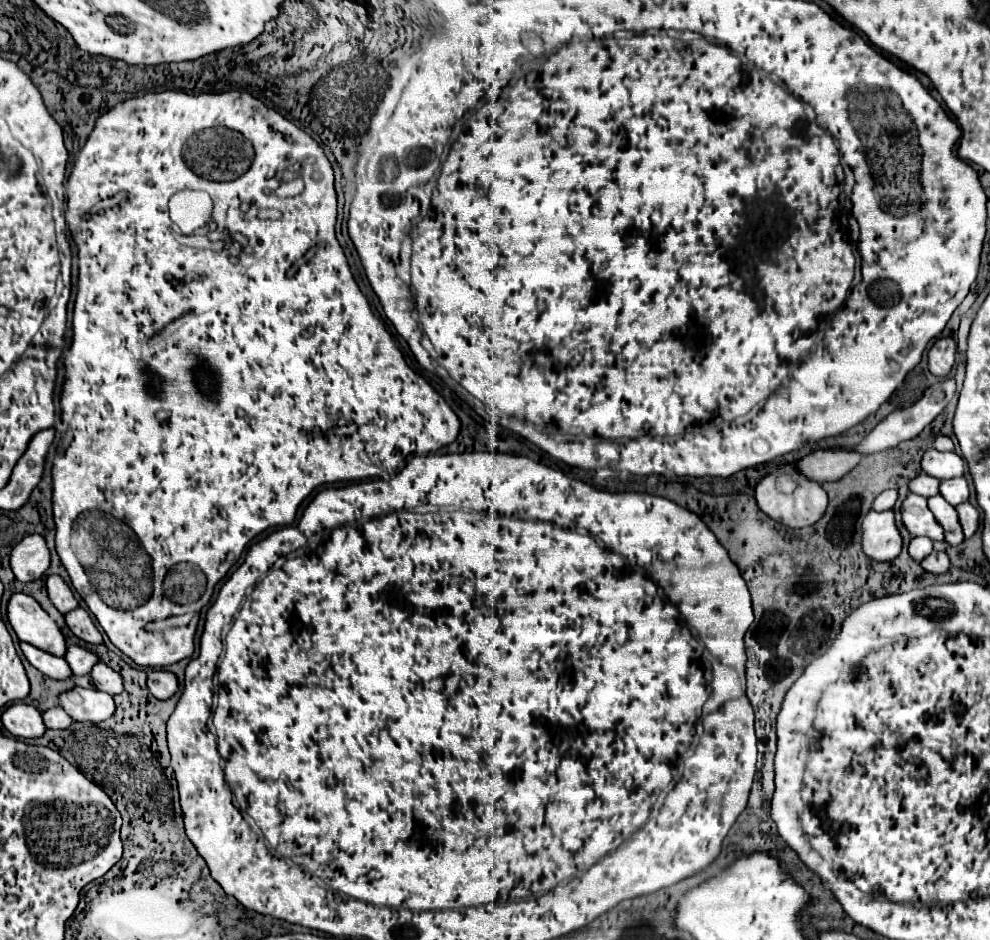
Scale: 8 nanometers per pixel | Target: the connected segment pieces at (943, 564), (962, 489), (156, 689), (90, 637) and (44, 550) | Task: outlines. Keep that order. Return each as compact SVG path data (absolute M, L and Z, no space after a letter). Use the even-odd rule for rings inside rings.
M935 550L921 562L921 566L931 574L945 574L949 570L949 556L945 552Z
M963 476L961 478L951 478L951 480L943 480L941 482L941 496L951 506L967 502L969 500L969 484L967 484L967 480Z
M151 670L147 678L147 686L155 698L165 700L177 692L177 676L167 670Z
M83 608L71 610L69 614L65 614L65 622L77 638L81 638L89 644L103 644L103 636L97 630L97 626L87 610L83 610Z
M41 534L25 536L11 552L11 568L19 582L39 580L51 566L51 552Z

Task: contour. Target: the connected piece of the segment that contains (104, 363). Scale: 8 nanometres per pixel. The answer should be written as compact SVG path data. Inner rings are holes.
M165 90L159 94L145 94L141 98L131 98L117 104L113 110L103 114L93 132L87 138L87 144L77 154L73 164L73 172L67 182L67 224L73 234L73 240L79 248L79 292L75 298L73 310L73 344L65 358L65 384L61 394L61 446L57 448L57 456L53 460L53 514L57 524L57 552L61 556L63 566L67 568L73 588L81 594L87 602L91 614L95 614L97 622L109 636L109 640L127 654L137 666L143 668L163 668L175 664L183 658L191 658L195 644L195 628L199 620L201 608L209 602L215 584L229 572L235 560L241 556L245 546L259 536L265 528L291 524L295 520L297 508L301 500L319 488L321 484L331 482L355 482L363 478L383 478L389 480L397 470L399 464L407 460L411 454L429 454L447 444L451 444L459 434L459 418L449 408L449 404L433 390L430 382L424 376L411 370L403 358L401 350L395 346L393 338L387 332L383 322L373 316L367 298L361 294L347 258L335 238L335 220L337 220L337 196L333 190L333 170L323 152L323 148L295 124L285 120L279 112L267 108L261 100L253 98L245 90L227 90L221 92L202 92L199 96ZM313 174L319 174L313 180ZM303 178L305 192L293 198L275 198L265 196L265 188L277 188L285 180ZM177 190L205 190L213 200L213 222L217 228L227 232L239 232L245 236L245 244L239 248L235 246L233 256L223 256L211 250L189 248L177 242L175 230L177 226L169 218L167 202ZM283 212L283 218L273 220L269 214ZM199 360L203 366L213 372L219 380L217 394L203 396L193 380L193 368L197 368ZM159 382L161 394L153 396L149 392L149 384ZM163 410L169 412L169 422L163 424L155 418L155 414ZM237 410L245 410L245 416L239 416ZM351 422L357 424L353 432ZM87 510L111 510L111 514L129 524L137 538L141 540L143 548L149 552L155 578L153 578L153 594L151 598L135 610L125 612L123 608L109 608L91 586L85 568L81 568L77 556L71 550L71 528L73 520ZM197 574L205 574L205 588L195 598L197 588ZM193 614L187 626L179 628L163 628L161 624L171 616Z

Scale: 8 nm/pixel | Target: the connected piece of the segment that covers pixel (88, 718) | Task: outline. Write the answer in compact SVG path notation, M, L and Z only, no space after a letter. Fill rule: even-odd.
M73 688L59 696L63 710L77 722L103 722L113 716L115 702L113 696L97 688Z

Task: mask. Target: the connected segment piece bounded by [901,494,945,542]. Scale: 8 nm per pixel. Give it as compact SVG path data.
M909 494L903 502L901 512L903 512L903 524L913 536L927 536L935 542L945 540L945 534L941 532L941 526L933 520L933 514L929 512L925 498Z

